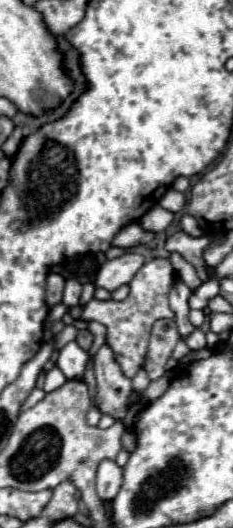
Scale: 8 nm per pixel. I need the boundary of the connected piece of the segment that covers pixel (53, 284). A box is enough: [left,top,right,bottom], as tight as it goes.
[47,272,65,308]

